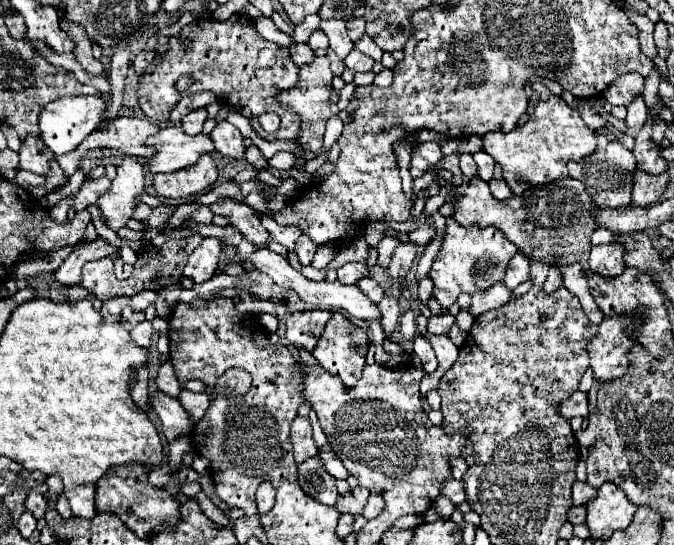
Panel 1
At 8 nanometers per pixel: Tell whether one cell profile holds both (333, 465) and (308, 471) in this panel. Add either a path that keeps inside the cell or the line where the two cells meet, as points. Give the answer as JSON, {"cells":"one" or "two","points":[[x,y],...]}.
{"cells":"two","points":[[318,455],[319,459],[321,459],[321,462],[323,463],[323,466],[325,467],[325,470],[331,476],[334,476],[336,479]]}

